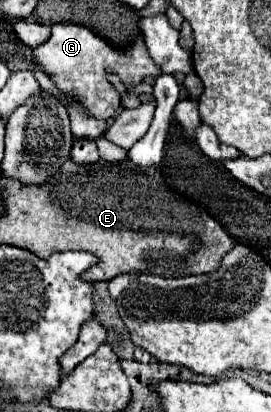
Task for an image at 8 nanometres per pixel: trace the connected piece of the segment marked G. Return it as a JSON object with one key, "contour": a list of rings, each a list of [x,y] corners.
{"contour":[[[53,24],[49,40],[35,48],[33,56],[41,70],[51,76],[59,90],[63,90],[73,102],[79,102],[87,114],[105,120],[115,118],[121,108],[121,96],[109,84],[107,72],[115,72],[129,90],[133,90],[133,86],[137,86],[143,78],[161,74],[153,58],[147,54],[143,36],[135,40],[133,48],[129,48],[127,52],[119,52],[109,46],[103,38],[95,36],[89,28],[77,24]]]}

